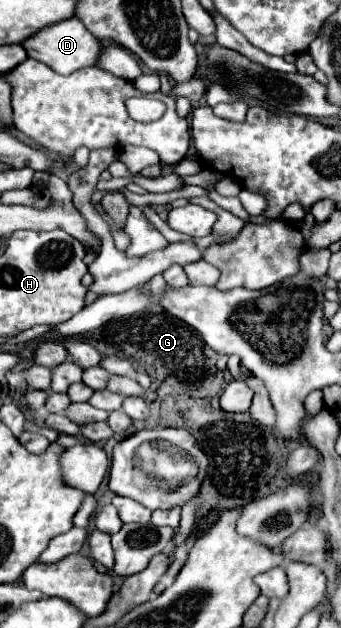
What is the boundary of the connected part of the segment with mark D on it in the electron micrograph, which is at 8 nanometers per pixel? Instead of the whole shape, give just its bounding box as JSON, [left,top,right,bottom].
[24,18,102,74]

